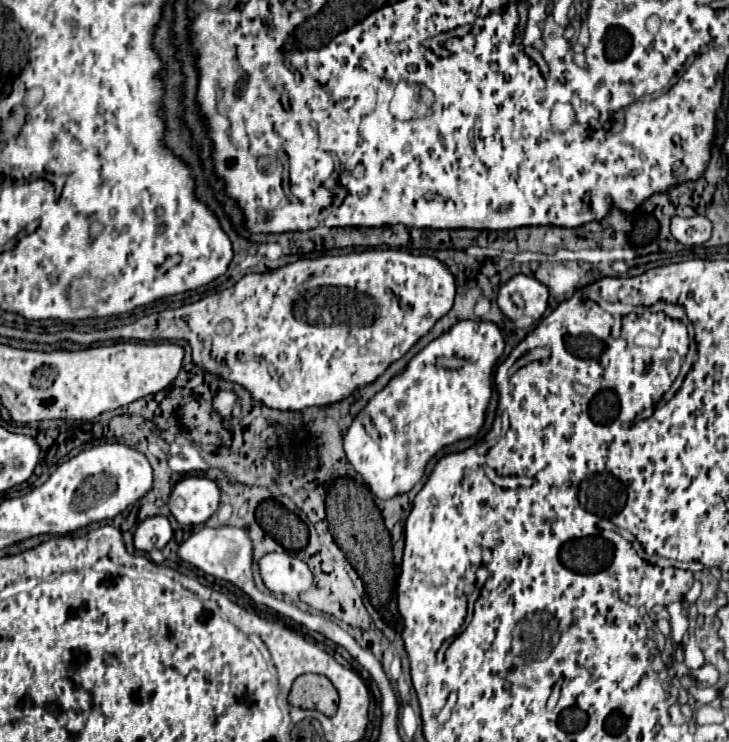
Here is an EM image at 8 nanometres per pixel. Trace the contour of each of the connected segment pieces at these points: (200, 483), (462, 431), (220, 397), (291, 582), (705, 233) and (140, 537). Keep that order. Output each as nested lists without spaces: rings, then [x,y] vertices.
[[[184,477],[170,493],[168,507],[180,525],[202,525],[220,501],[218,485],[208,477]]]
[[[470,319],[458,321],[446,333],[430,341],[420,353],[416,353],[404,371],[394,375],[386,387],[366,403],[344,435],[344,451],[355,472],[376,497],[390,499],[394,495],[408,493],[422,479],[424,467],[432,455],[458,439],[466,439],[478,433],[492,395],[490,373],[502,351],[504,339],[496,323]]]
[[[220,389],[212,399],[212,409],[222,417],[230,419],[234,417],[234,411],[238,407],[238,395],[232,389]]]
[[[272,551],[262,555],[258,569],[264,585],[272,593],[282,593],[292,599],[312,585],[312,573],[308,565],[286,551]]]
[[[673,217],[670,223],[672,235],[684,245],[702,245],[710,239],[710,219],[708,217]]]
[[[160,515],[144,519],[134,531],[134,547],[144,553],[152,549],[162,549],[170,539],[172,539],[170,521]]]

